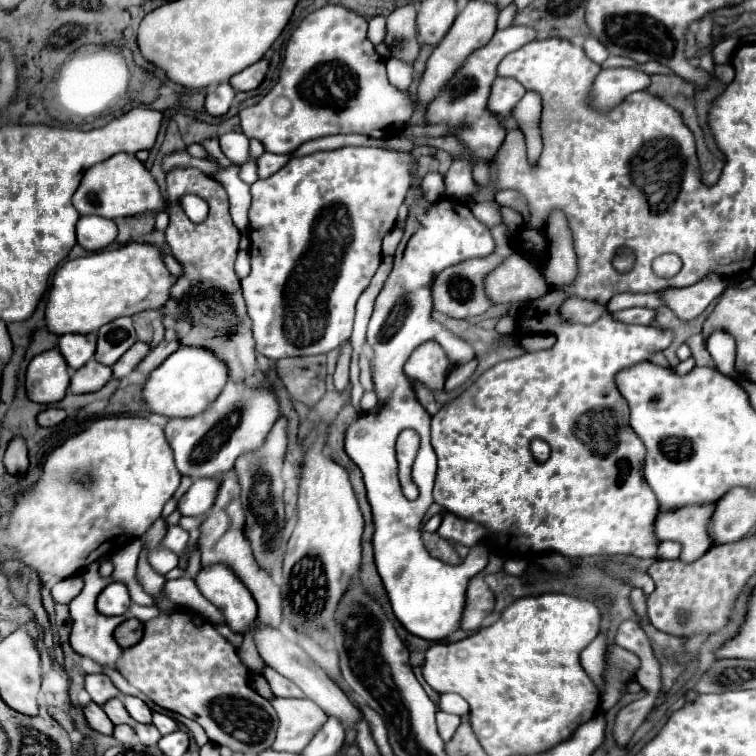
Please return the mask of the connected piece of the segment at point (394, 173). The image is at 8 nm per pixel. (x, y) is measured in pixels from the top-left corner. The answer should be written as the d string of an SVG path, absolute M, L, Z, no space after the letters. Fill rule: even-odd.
M342 146L292 158L276 174L252 184L250 256L252 270L242 280L252 318L256 350L272 360L314 356L340 348L350 340L354 308L380 266L382 238L394 228L398 206L410 188L412 154L366 146Z

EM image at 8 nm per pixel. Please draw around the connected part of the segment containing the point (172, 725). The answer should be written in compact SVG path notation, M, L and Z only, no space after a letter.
M154 712L154 714L152 714L152 724L158 728L160 734L170 734L170 732L174 732L174 730L178 728L176 722L174 722L170 716L160 714L160 712Z

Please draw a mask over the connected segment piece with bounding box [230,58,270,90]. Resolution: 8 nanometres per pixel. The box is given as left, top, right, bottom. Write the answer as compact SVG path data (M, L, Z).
M262 58L260 62L244 68L244 70L238 72L238 74L234 74L234 76L230 78L230 84L232 84L236 90L254 90L254 88L258 88L258 86L262 84L266 72L268 72L268 64L270 64L270 62L268 62L266 58Z

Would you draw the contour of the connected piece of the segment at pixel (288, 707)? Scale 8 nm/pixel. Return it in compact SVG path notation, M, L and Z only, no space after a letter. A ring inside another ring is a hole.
M274 698L272 704L280 722L272 748L278 752L302 752L310 736L322 726L326 714L308 698Z

